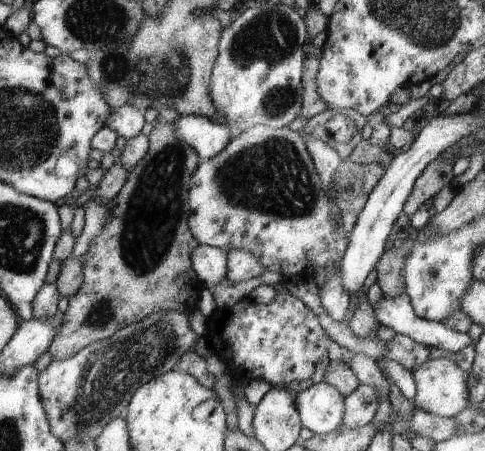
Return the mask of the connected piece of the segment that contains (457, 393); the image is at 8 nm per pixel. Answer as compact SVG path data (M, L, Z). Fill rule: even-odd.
M429 359L423 362L417 370L414 370L412 375L415 381L416 394L411 400L417 409L424 410L432 415L453 418L469 406L468 386L466 385L467 373L452 360Z

